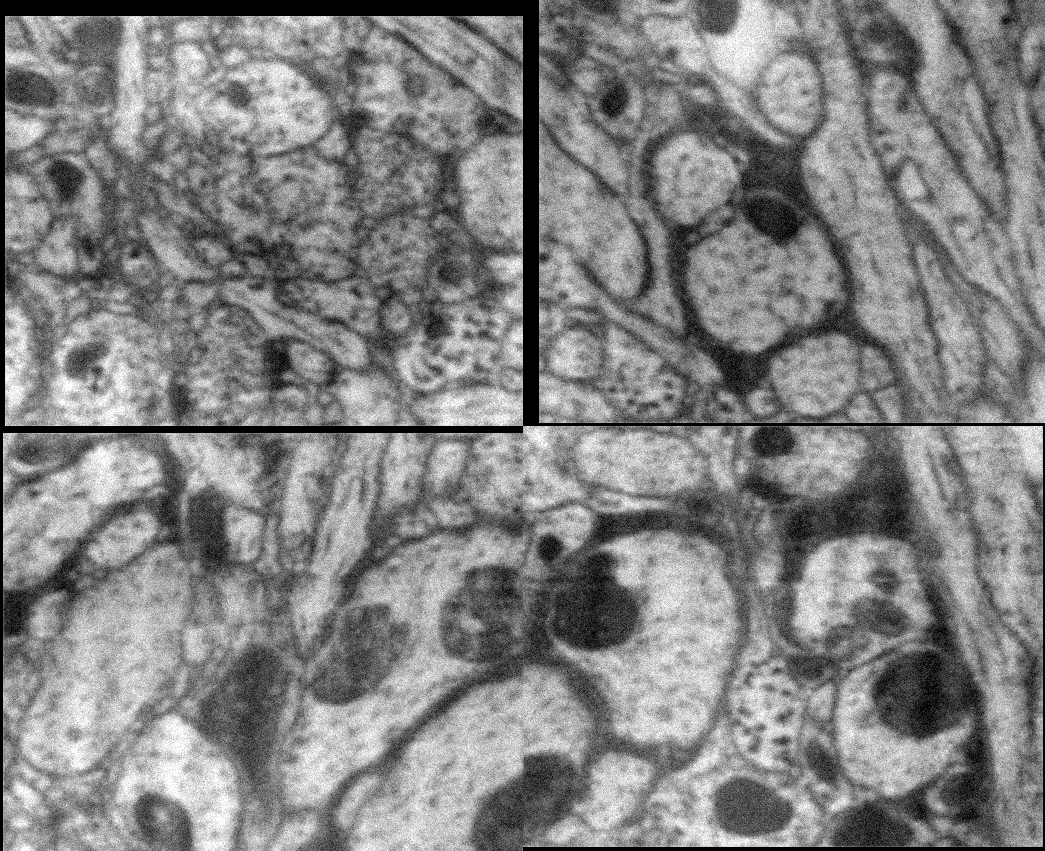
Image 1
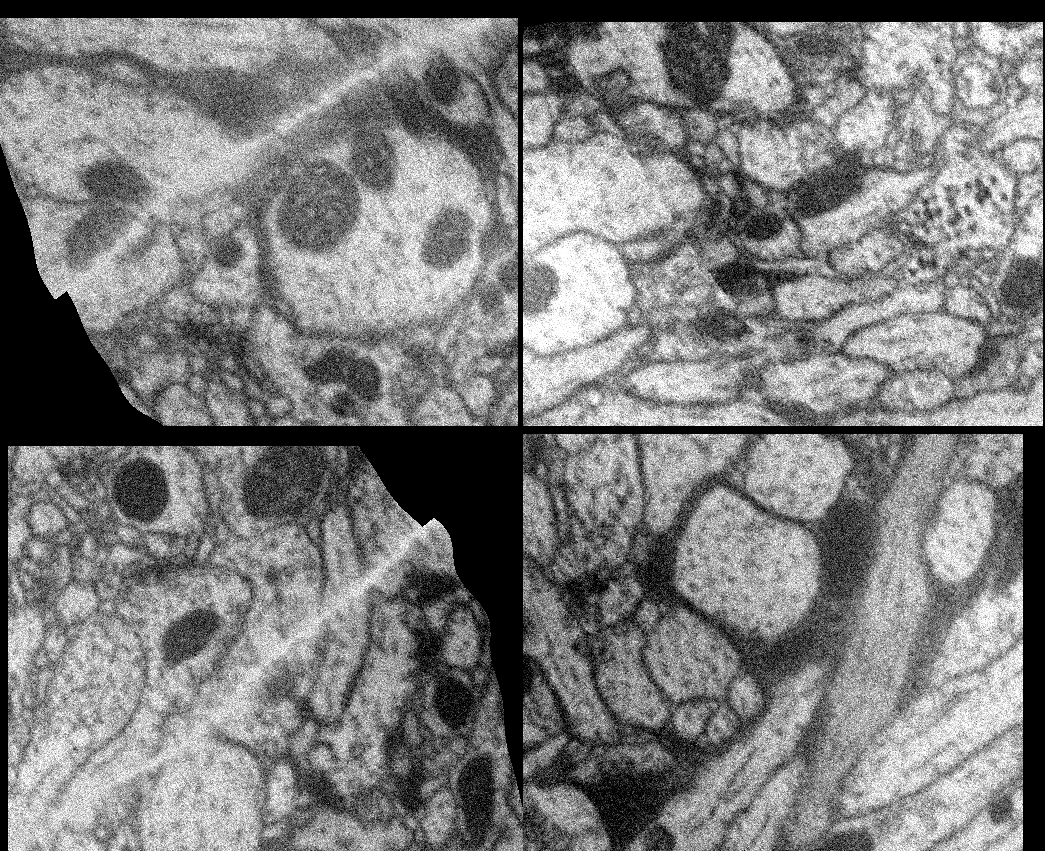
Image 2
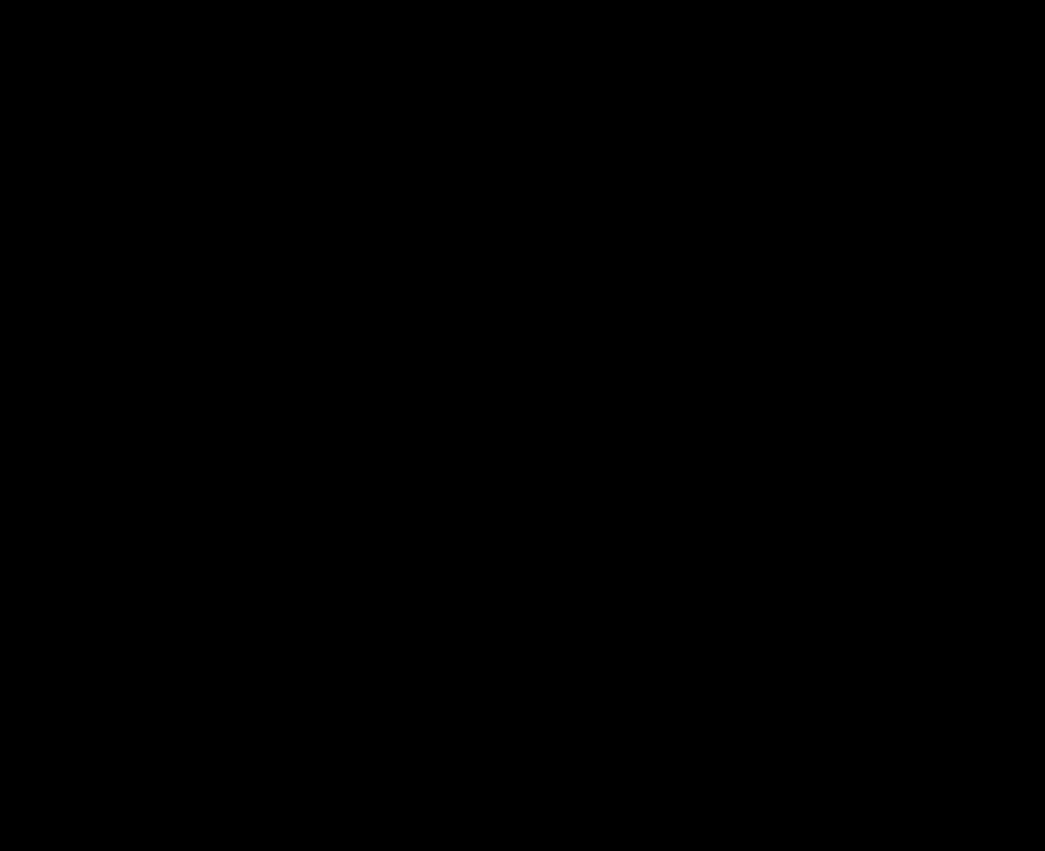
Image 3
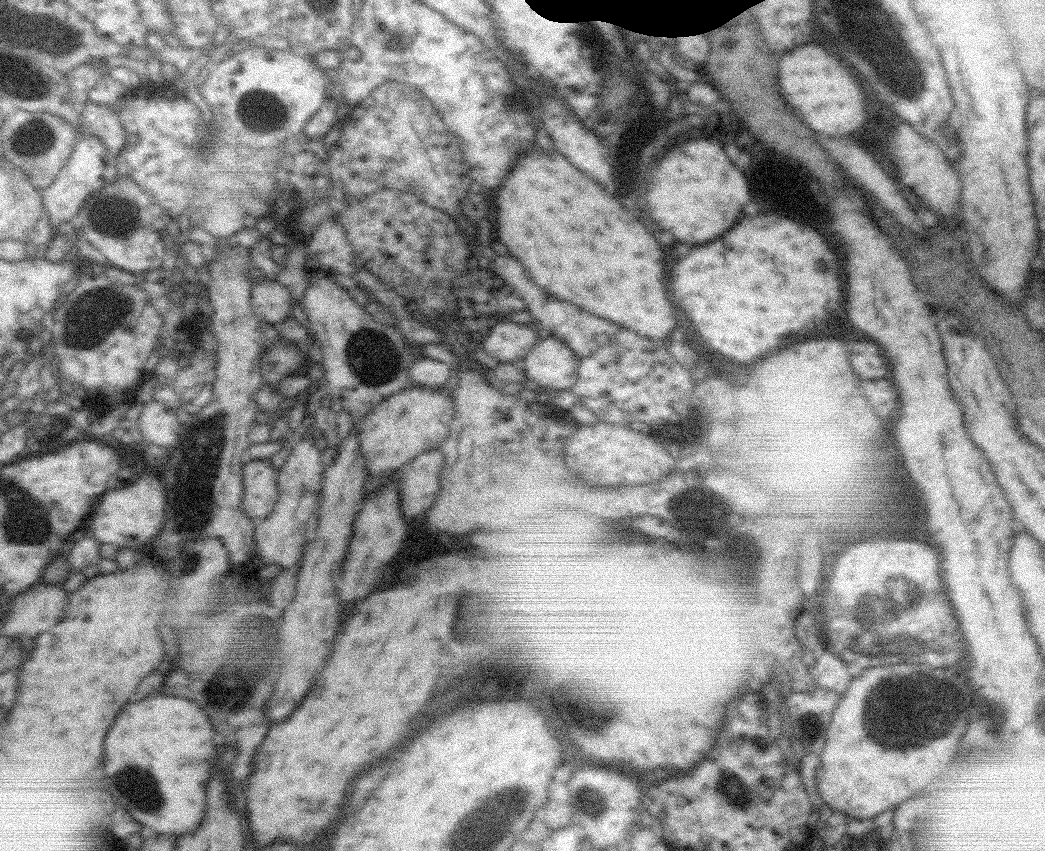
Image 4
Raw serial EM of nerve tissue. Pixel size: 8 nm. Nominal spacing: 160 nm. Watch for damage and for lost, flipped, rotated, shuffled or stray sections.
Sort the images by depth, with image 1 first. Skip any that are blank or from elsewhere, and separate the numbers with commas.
1, 4, 2

